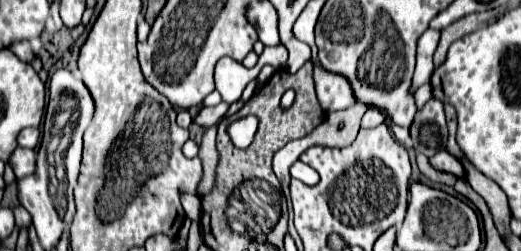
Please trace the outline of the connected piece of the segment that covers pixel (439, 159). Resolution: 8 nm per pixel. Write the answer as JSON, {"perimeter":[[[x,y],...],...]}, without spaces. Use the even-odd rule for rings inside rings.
{"perimeter":[[[448,151],[436,153],[436,155],[430,159],[430,163],[432,163],[436,169],[440,169],[440,171],[448,171],[448,173],[452,173],[452,175],[456,175],[456,177],[464,177],[462,165],[460,165],[458,159],[456,159],[454,155],[450,155]]]}

